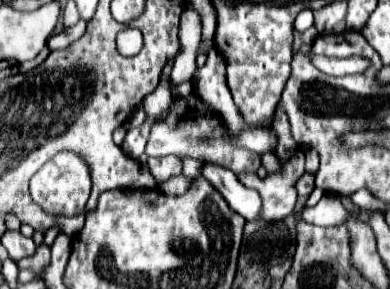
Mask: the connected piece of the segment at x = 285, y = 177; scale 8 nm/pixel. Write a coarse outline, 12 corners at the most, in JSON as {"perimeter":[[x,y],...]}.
{"perimeter":[[303,151],[285,161],[281,173],[259,179],[239,175],[263,199],[259,219],[281,221],[293,213],[293,183],[305,173]]}

